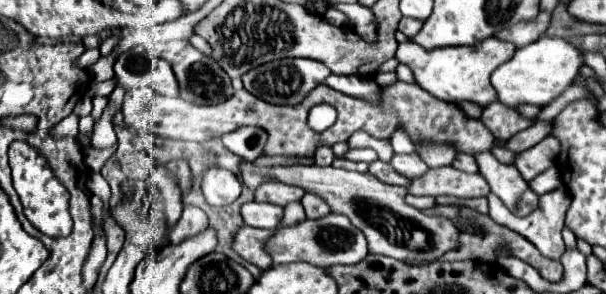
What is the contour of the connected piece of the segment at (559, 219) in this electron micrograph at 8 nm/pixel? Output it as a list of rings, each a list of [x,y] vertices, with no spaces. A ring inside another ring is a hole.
[[[561,186],[559,190],[553,190],[553,192],[547,192],[547,194],[539,196],[537,208],[535,208],[529,216],[525,216],[525,218],[513,216],[501,200],[492,192],[488,196],[488,201],[489,216],[491,216],[495,222],[499,222],[499,225],[511,228],[511,230],[515,230],[517,234],[525,236],[525,238],[527,238],[529,242],[533,242],[535,248],[537,248],[543,256],[547,256],[547,258],[559,260],[559,258],[563,256],[563,252],[565,252],[565,242],[563,242],[563,236],[561,236],[561,232],[563,232],[563,220],[565,220],[563,210],[569,206],[569,194],[567,194],[567,190],[565,190],[563,186]]]

